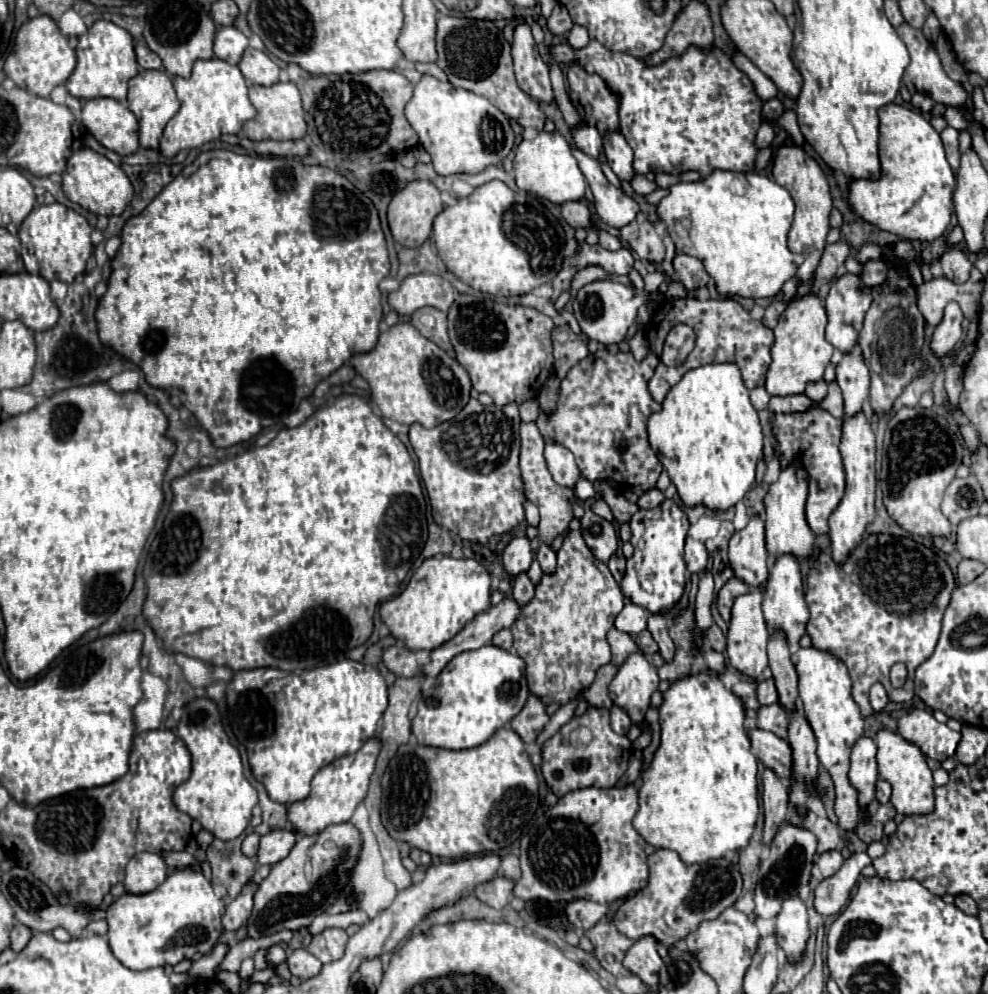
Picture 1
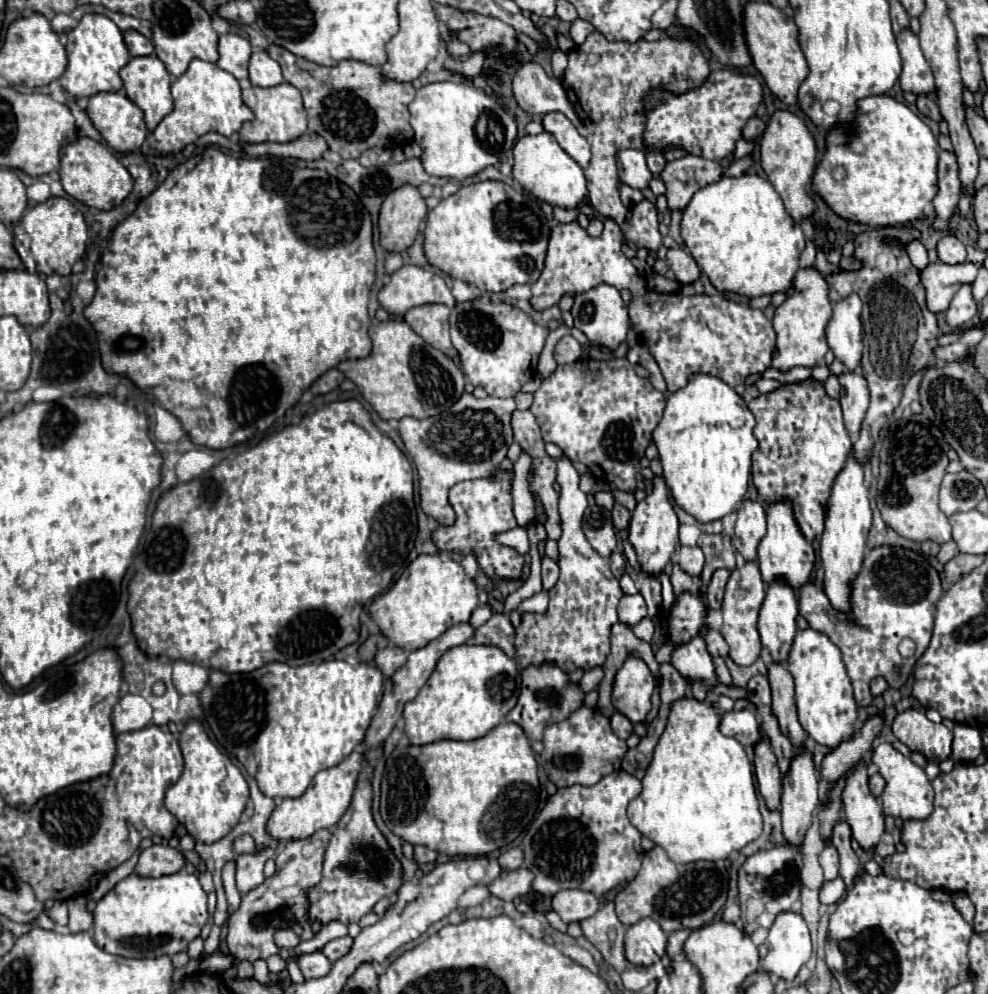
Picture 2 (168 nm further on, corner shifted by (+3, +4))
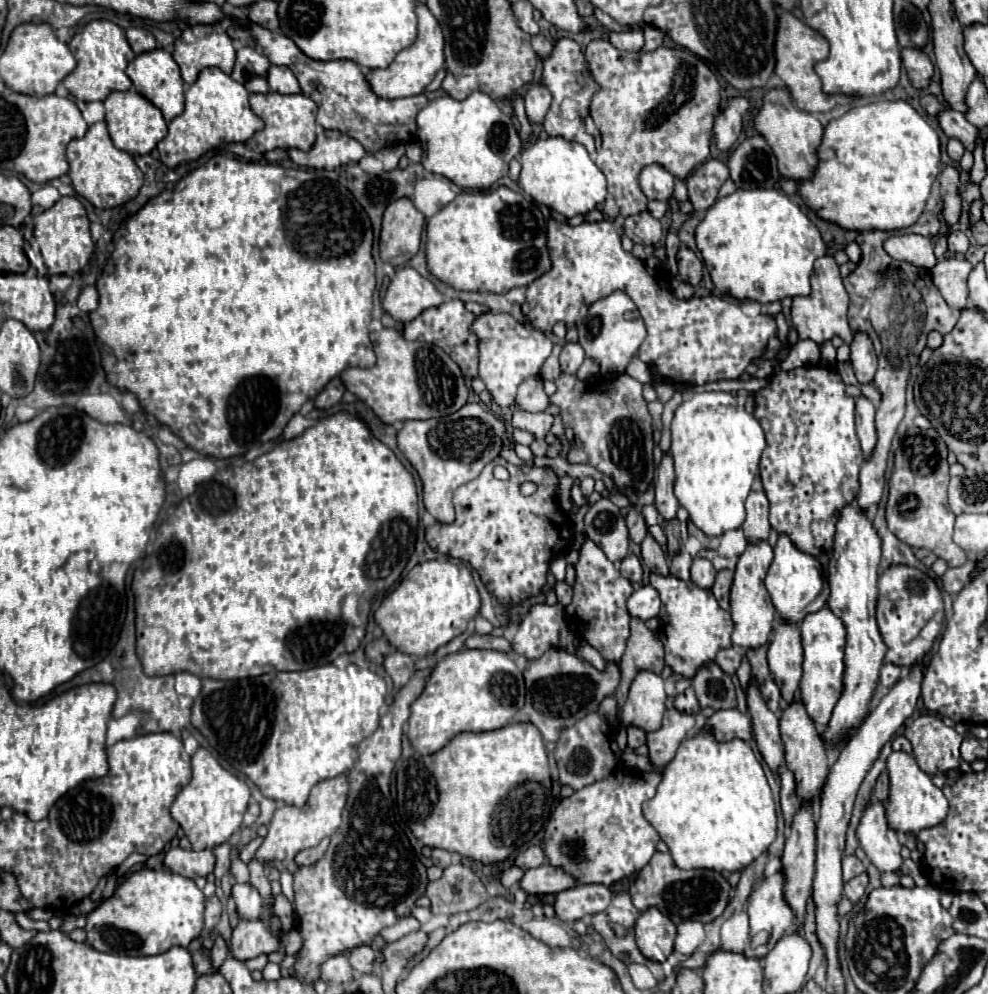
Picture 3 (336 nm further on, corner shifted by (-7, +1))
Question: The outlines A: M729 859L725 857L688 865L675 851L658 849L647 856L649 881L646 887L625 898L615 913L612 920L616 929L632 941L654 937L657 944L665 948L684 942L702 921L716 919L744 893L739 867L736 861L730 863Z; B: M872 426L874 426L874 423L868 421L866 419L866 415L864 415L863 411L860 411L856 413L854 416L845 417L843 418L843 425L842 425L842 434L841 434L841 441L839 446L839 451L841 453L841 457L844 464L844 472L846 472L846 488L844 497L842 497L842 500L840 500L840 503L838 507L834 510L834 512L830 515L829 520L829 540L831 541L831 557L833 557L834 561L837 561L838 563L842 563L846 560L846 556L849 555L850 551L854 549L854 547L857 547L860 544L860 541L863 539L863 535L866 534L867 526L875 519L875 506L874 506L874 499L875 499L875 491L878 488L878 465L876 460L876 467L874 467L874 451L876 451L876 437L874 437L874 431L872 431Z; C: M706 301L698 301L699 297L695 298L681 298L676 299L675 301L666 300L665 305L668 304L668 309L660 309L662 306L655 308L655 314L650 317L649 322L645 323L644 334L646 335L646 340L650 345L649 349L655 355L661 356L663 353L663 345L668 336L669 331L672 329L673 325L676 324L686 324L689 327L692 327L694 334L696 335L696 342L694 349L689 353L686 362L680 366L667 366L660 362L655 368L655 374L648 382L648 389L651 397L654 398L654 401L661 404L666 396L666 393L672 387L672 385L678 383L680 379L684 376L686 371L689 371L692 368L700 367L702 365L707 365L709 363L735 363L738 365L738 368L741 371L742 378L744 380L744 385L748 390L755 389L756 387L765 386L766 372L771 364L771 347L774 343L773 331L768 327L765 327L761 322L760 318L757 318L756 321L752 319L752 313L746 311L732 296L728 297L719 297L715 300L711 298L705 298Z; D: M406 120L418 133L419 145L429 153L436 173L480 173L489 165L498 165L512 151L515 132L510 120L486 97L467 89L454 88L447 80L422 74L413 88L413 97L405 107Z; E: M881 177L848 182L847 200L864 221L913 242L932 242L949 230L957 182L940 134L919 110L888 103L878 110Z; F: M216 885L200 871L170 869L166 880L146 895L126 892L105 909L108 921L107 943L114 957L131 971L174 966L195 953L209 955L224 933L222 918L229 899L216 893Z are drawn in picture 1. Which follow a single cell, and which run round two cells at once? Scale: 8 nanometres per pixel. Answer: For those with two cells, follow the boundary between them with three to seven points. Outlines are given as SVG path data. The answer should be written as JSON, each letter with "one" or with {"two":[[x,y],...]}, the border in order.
{"A":"one","B":"one","C":"one","D":"one","E":"one","F":"one"}

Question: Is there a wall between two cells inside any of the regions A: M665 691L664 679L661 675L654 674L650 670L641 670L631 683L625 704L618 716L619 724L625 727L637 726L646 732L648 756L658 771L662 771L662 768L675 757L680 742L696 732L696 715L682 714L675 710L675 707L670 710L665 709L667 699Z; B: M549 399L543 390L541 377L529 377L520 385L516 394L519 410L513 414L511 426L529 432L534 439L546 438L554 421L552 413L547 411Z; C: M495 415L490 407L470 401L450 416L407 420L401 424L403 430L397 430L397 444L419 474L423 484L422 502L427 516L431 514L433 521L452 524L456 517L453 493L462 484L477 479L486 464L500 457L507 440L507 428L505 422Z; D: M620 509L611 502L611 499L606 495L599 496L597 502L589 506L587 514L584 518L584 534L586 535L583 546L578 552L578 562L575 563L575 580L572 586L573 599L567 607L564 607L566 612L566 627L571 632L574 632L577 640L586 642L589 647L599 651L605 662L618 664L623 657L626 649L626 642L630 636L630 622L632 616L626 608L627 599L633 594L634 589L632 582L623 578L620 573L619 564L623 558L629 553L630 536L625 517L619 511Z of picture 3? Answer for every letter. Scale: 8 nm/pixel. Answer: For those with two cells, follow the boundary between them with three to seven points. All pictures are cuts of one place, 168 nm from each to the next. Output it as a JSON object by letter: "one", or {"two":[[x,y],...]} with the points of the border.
{"A":{"two":[[666,710],[662,715],[661,725],[646,733]]},"B":{"two":[[519,409],[533,412],[546,411]]},"C":"one","D":{"two":[[586,537],[603,552],[618,566]]}}

